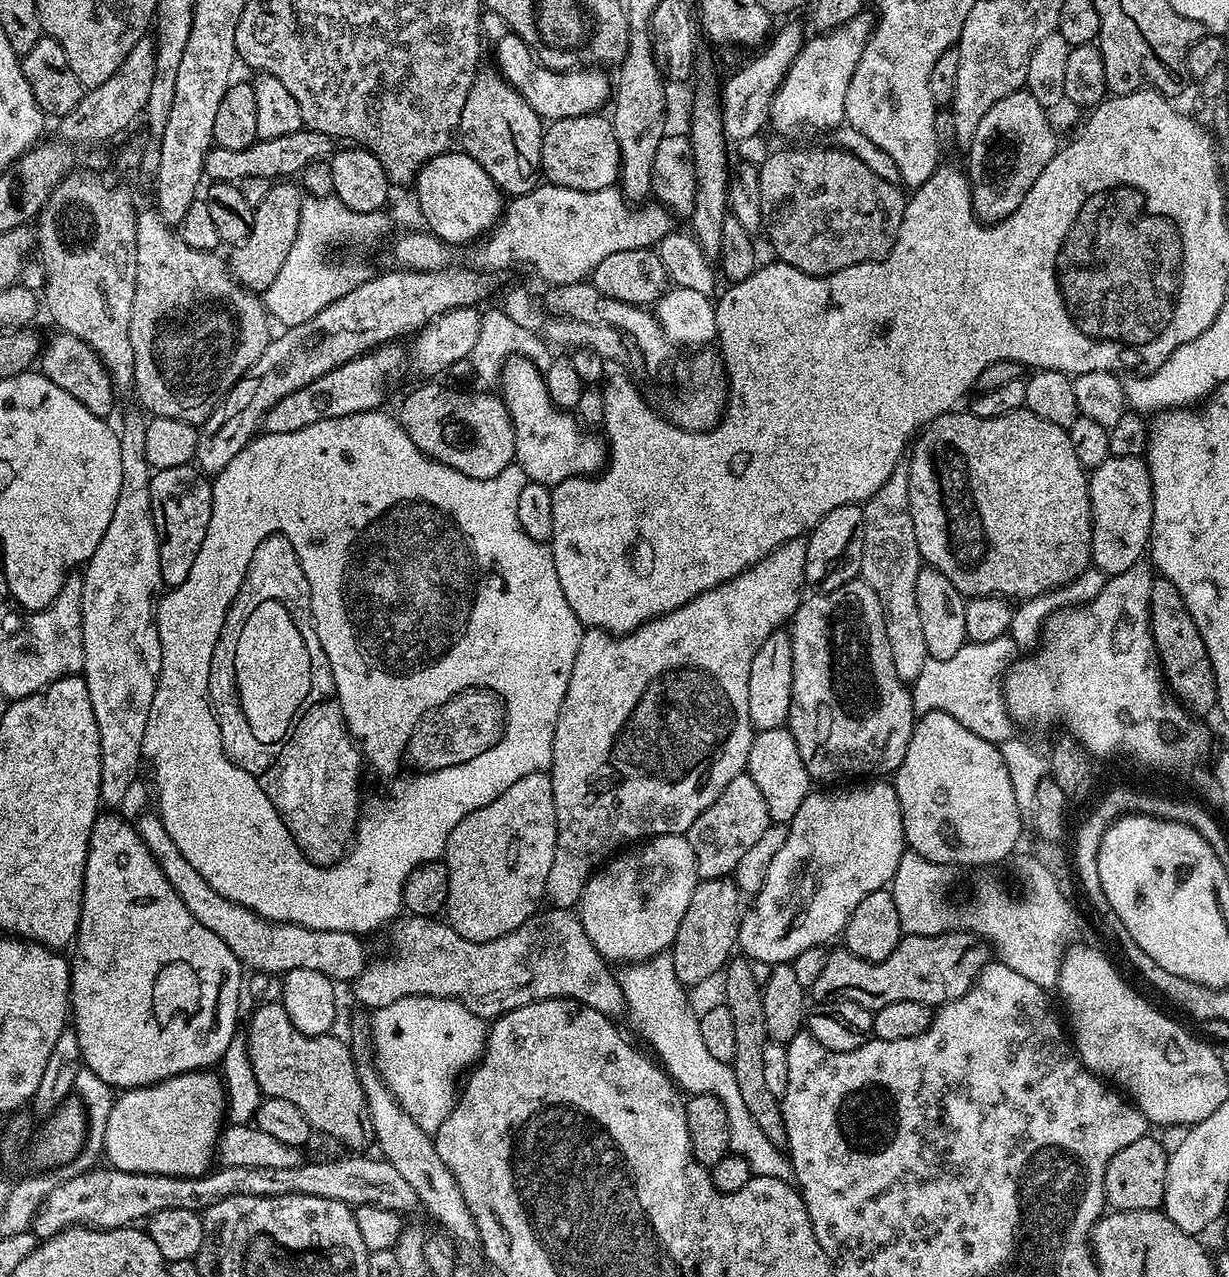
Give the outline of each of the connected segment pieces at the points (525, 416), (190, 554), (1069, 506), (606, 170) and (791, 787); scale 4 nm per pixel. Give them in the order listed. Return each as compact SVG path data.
M521 354L511 355L500 371L499 384L514 430L515 463L528 475L531 483L555 486L571 476L590 476L603 469L606 463L605 441L599 435L584 436L585 429L575 415L550 402L541 369L535 364Z
M183 464L153 471L150 482L150 510L154 514L154 530L158 534L158 566L165 589L177 588L186 582L202 538L210 526L212 513L212 480L199 467Z
M1025 407L1010 414L1002 414L998 418L978 418L971 410L960 411L944 412L937 420L927 425L919 433L906 464L910 518L914 522L914 538L918 542L921 561L927 567L936 568L946 574L946 578L954 582L956 589L965 598L1003 596L1012 602L1023 602L1033 600L1035 596L1042 596L1045 592L1059 590L1065 584L1077 580L1084 573L1084 569L1089 567L1092 558L1092 507L1088 493L1089 473L1082 466L1082 462L1078 462L1078 454L1074 454L1068 430L1062 426L1054 426L1054 422L1038 418L1038 414L1029 412Z
M593 114L553 120L545 127L540 151L540 172L549 184L574 190L602 190L620 178L620 151L611 119Z
M787 727L756 732L753 735L746 775L754 778L762 799L766 801L769 821L773 824L791 824L794 814L798 814L798 806L802 806L808 797L810 777L802 762L802 754L798 754L798 742L794 742Z

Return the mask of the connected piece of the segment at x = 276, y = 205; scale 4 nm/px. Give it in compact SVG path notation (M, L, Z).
M282 180L273 183L270 193L266 194L258 207L253 209L253 224L249 236L229 251L231 252L228 254L229 271L240 284L253 293L262 294L282 270L294 239L297 238L303 197L301 189L291 181Z

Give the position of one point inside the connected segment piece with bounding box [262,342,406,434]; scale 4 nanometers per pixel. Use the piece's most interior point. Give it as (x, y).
(360, 385)

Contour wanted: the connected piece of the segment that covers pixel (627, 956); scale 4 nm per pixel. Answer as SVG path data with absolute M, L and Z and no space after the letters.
M687 835L645 839L639 846L613 855L586 882L578 905L584 933L608 962L639 962L669 951L678 934L678 926L682 926L686 906L690 906L690 898L694 898L697 883L696 859Z

